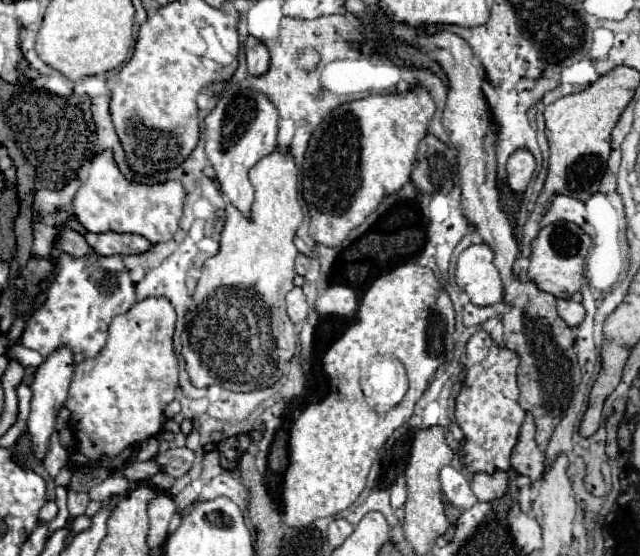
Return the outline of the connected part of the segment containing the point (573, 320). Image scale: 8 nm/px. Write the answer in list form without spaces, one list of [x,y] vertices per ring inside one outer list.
[[[560,298],[558,300],[558,314],[570,328],[574,328],[584,320],[584,306],[574,298],[566,298],[566,300]]]

